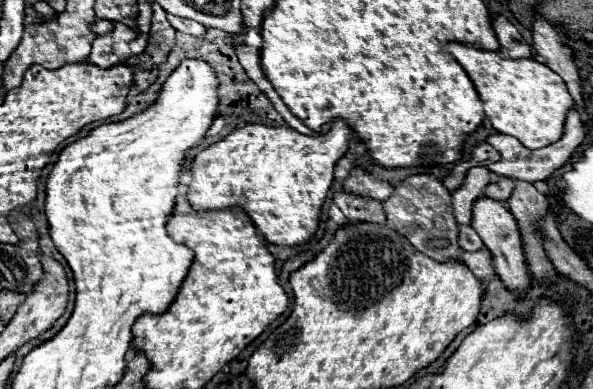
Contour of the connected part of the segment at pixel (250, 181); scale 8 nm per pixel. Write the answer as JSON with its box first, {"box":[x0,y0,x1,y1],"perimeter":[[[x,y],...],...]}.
{"box":[187,118,353,246],"perimeter":[[[337,118],[333,126],[325,134],[305,136],[293,130],[287,124],[281,126],[265,126],[265,124],[243,124],[229,132],[223,140],[211,144],[201,150],[191,166],[193,178],[187,188],[187,198],[193,210],[223,210],[231,206],[243,206],[251,216],[253,224],[263,232],[267,242],[281,246],[295,246],[309,240],[319,224],[319,212],[333,184],[333,172],[339,158],[349,150],[349,142],[353,138],[351,126]]]}

